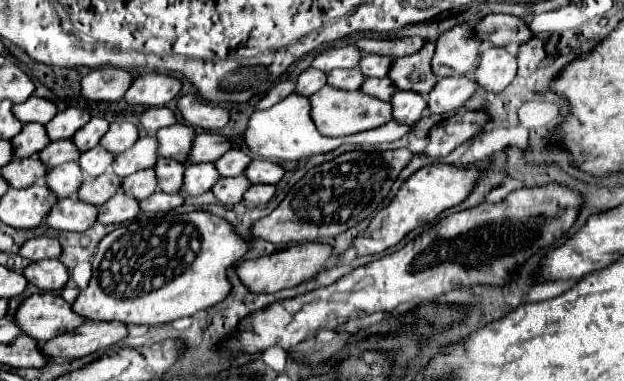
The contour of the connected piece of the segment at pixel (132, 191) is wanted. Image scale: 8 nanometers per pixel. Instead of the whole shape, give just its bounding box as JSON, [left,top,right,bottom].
[121,168,157,200]

